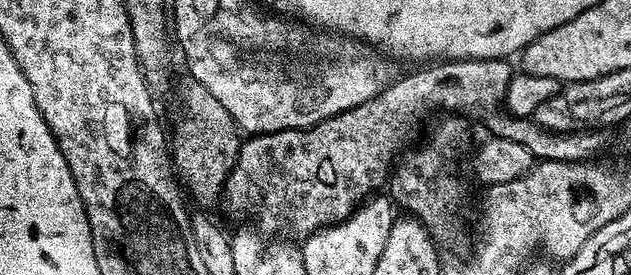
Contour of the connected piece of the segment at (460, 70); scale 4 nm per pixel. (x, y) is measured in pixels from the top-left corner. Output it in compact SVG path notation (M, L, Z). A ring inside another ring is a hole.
M503 58L500 60L448 60L445 62L434 62L429 66L422 66L419 72L414 72L411 76L406 76L403 80L395 79L392 83L368 102L362 102L360 106L356 106L352 110L348 110L344 114L338 114L324 122L317 124L312 128L297 128L296 130L280 130L279 132L260 132L251 135L249 138L243 139L238 157L234 163L233 170L230 171L230 176L226 179L224 189L224 204L231 208L238 216L255 216L258 219L257 227L263 233L271 234L270 232L291 232L292 235L298 236L294 238L305 238L311 236L313 232L319 232L322 228L329 228L331 224L338 224L342 220L347 220L358 205L363 203L371 194L377 193L378 188L387 183L388 177L392 171L392 161L407 147L406 143L413 138L418 132L418 127L422 124L422 119L429 112L438 112L437 114L457 114L465 116L471 121L486 120L486 128L491 137L499 136L500 138L508 138L512 142L520 142L520 146L528 146L528 150L533 154L535 161L539 160L555 160L556 162L568 162L569 164L577 164L579 162L589 161L602 148L603 133L598 130L587 130L584 132L555 132L551 129L542 127L541 124L534 123L530 118L515 118L505 111L500 110L503 107L506 91L510 85L510 80L515 76L515 69L510 69L511 61Z

